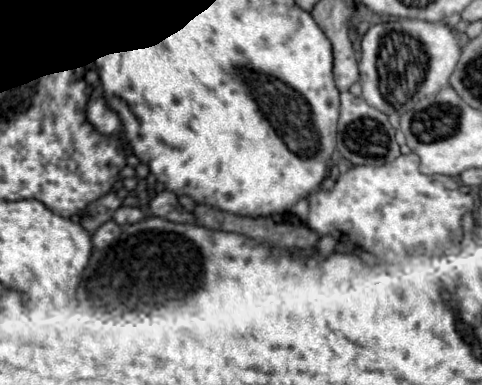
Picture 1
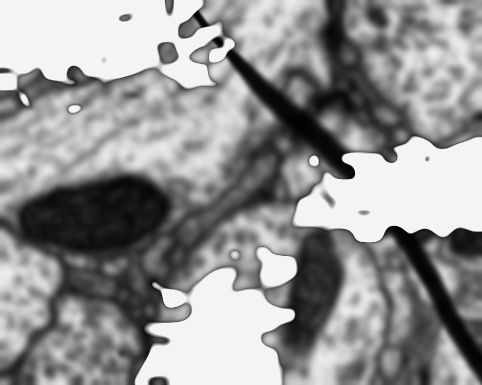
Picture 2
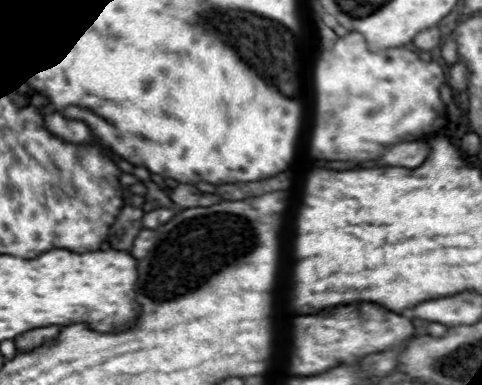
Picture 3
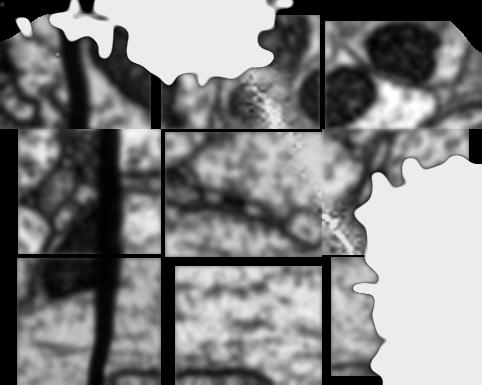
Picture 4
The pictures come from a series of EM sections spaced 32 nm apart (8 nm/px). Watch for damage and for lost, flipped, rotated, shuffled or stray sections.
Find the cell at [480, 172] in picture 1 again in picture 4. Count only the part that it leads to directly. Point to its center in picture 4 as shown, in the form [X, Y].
[364, 135]

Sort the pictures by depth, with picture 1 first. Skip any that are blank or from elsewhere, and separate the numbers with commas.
1, 3, 2, 4

